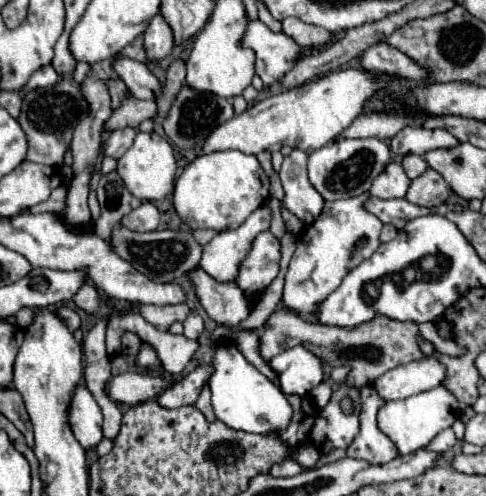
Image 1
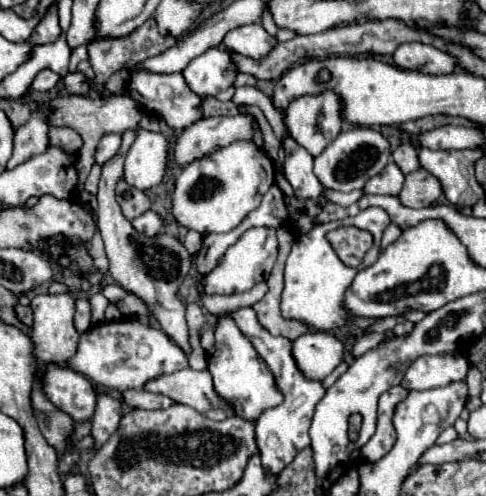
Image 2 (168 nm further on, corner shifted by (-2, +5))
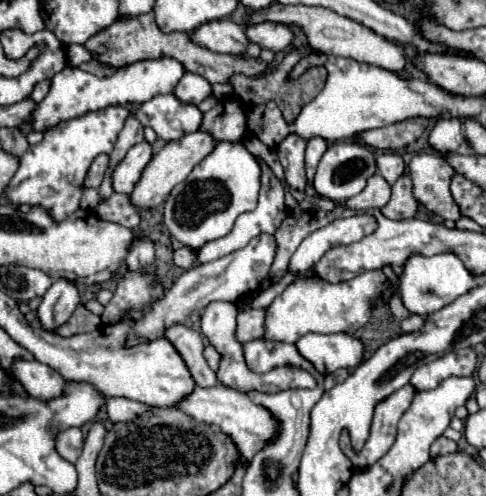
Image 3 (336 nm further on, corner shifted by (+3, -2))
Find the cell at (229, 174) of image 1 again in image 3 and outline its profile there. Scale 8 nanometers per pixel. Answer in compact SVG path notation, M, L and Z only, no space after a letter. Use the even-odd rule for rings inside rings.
M220 142L198 166L192 168L186 180L176 184L164 204L164 224L170 234L184 246L198 250L210 240L226 236L234 220L256 208L262 168L242 142Z

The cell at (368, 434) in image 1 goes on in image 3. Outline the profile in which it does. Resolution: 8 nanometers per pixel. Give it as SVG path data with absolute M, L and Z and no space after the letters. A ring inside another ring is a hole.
M406 384L404 388L396 390L394 394L390 394L376 406L372 428L370 428L370 438L366 440L364 448L358 454L354 454L354 458L350 458L356 468L372 466L390 450L390 446L396 440L396 424L400 416L408 410L414 398L414 392L416 390L410 384Z

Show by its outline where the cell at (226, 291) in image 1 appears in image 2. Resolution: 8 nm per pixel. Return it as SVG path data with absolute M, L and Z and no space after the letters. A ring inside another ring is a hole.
M251 307L233 311L233 319L237 321L237 325L245 333L245 337L253 343L259 357L269 365L269 369L275 377L277 389L283 393L283 403L277 407L265 409L261 413L261 417L255 421L255 439L257 439L261 463L269 475L279 475L283 471L283 467L287 467L301 449L309 447L309 443L311 443L309 441L309 425L313 419L313 409L315 409L317 401L325 395L325 389L323 389L321 381L305 379L305 375L299 371L299 367L293 359L293 353L291 353L293 343L285 337L273 337L267 329L261 329L261 325L257 325L257 317L253 317Z

